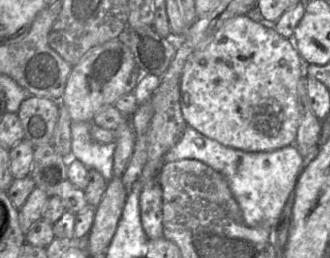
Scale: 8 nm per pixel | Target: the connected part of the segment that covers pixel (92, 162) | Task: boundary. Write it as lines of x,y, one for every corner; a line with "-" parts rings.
92,121
73,122
71,135
71,157
82,162
87,168
99,171
106,181
113,178
115,141
108,144
96,142
91,137

